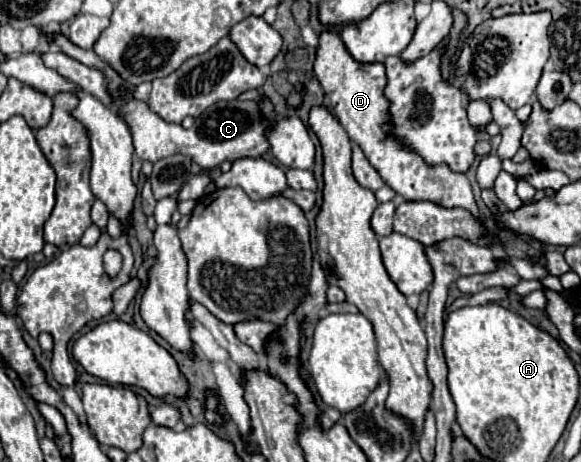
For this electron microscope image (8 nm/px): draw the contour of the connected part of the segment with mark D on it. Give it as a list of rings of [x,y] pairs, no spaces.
[[[326,30],[320,34],[320,46],[314,62],[314,74],[320,80],[342,128],[350,136],[354,144],[358,144],[370,164],[378,170],[382,180],[406,202],[434,202],[442,208],[464,208],[476,220],[482,220],[482,214],[476,206],[470,182],[466,174],[450,170],[448,164],[426,164],[424,158],[400,142],[392,130],[392,116],[390,116],[390,102],[384,96],[386,88],[386,70],[384,64],[358,64],[346,46],[342,44],[338,32]]]

